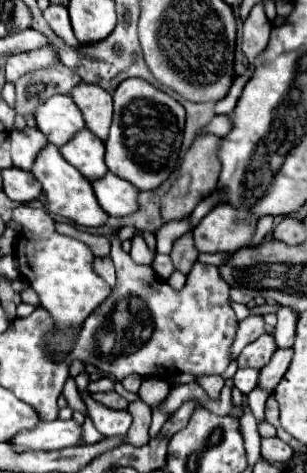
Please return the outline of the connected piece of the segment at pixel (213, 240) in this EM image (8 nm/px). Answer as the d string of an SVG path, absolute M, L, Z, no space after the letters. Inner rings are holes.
M219 205L209 215L205 215L203 221L193 229L195 247L199 253L233 253L241 249L247 239L251 239L255 225L257 223L253 221L235 221L235 211L227 205ZM223 235L227 235L227 241L223 241Z

